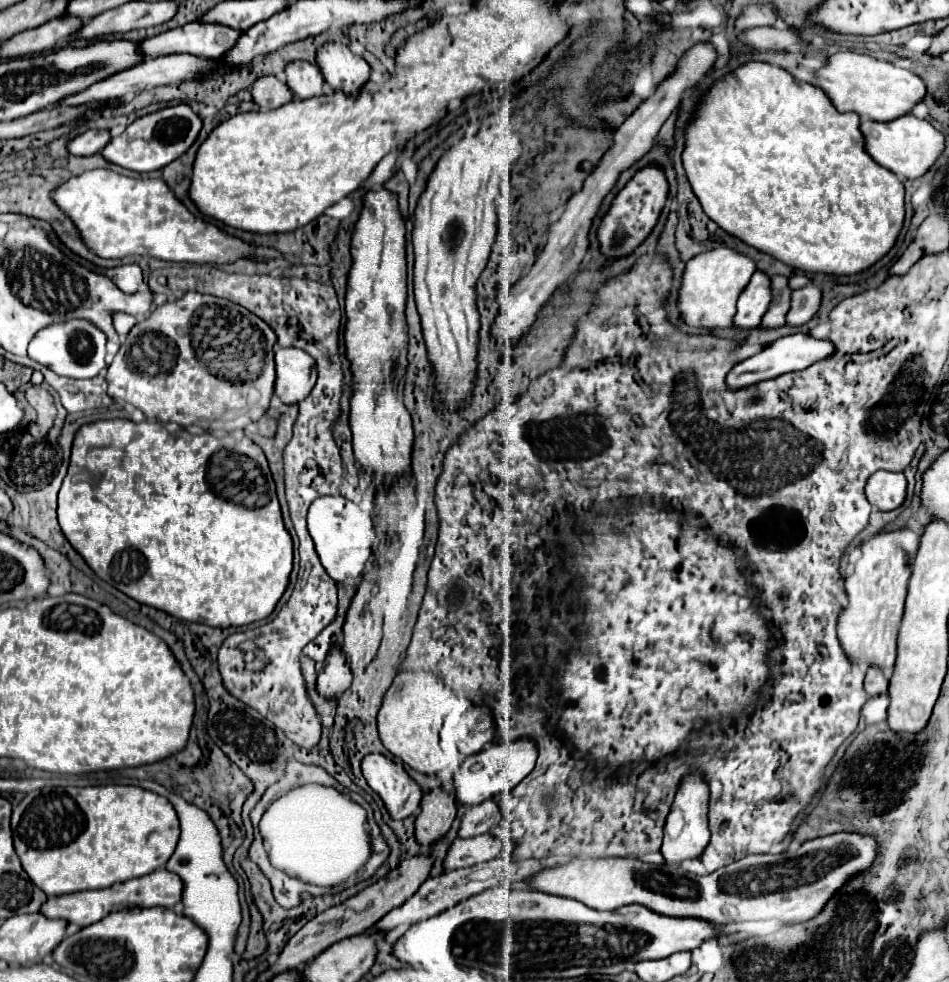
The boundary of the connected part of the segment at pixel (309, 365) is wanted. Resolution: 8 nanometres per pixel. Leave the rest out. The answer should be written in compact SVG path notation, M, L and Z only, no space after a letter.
M300 348L276 352L276 396L284 404L302 402L316 384L316 362Z

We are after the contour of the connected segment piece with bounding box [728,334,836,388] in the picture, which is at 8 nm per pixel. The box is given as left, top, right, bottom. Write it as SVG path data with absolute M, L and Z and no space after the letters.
M808 334L784 336L784 338L776 340L776 342L772 342L760 354L752 356L752 358L746 358L740 364L736 364L732 368L732 372L728 374L728 386L732 386L732 388L744 388L744 386L750 386L750 384L756 384L756 382L762 382L762 380L768 380L768 378L792 372L792 370L804 370L804 368L808 368L808 366L812 366L812 364L816 364L816 362L832 356L834 352L836 352L836 348L828 340L818 340L818 338L812 338Z

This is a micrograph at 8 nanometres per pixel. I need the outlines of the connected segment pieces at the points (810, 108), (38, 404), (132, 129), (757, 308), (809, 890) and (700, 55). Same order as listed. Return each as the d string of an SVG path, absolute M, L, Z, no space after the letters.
M746 62L746 64L738 66L734 72L722 76L720 80L714 80L714 84L702 94L700 102L696 104L694 116L690 118L690 122L684 130L684 138L686 138L686 146L682 152L682 164L686 170L688 182L696 194L698 202L702 204L702 210L728 234L758 248L760 252L774 256L776 260L780 260L792 268L800 268L804 272L826 272L832 276L858 274L858 272L870 268L876 260L880 260L894 246L896 236L902 230L904 184L902 184L902 180L898 180L898 176L894 172L882 168L868 156L868 152L864 148L864 136L860 132L858 116L854 112L840 114L820 88L816 88L808 82L796 80L784 68L778 68L778 66L772 66L766 62Z
M34 386L34 390L28 392L28 402L30 402L32 408L38 412L38 420L28 426L28 432L30 432L34 438L44 438L44 436L48 434L48 430L52 428L54 420L56 420L54 398L52 398L50 392L44 390L42 386Z
M178 104L172 108L164 108L148 116L142 116L140 120L130 124L122 136L114 138L102 150L102 154L108 162L114 162L122 168L128 168L134 172L152 172L180 158L194 144L200 130L202 130L202 118L188 104Z
M756 270L748 288L740 294L734 324L740 328L760 326L762 316L770 306L770 300L772 300L772 278L766 272Z
M838 832L808 840L796 852L750 854L706 876L670 864L648 864L638 858L574 858L552 868L542 868L528 884L546 894L580 900L596 910L644 904L654 912L664 912L664 916L700 916L714 924L772 918L788 924L816 916L848 880L874 864L876 854L878 842L874 836Z
M700 42L696 44L692 50L688 50L684 54L684 58L680 60L676 72L664 80L658 90L654 92L654 96L650 100L646 100L622 126L620 130L614 134L612 146L610 150L606 150L606 154L600 158L598 166L594 168L594 172L584 180L584 186L580 192L576 192L566 206L566 212L562 214L562 218L558 220L558 224L550 226L548 232L548 244L542 250L542 254L538 256L536 264L532 266L532 270L518 282L514 284L510 296L506 300L502 300L500 304L500 312L494 318L492 326L490 326L490 334L496 342L500 342L506 348L514 348L532 328L532 324L536 322L536 316L540 312L540 308L546 304L546 300L552 296L552 292L566 280L570 278L576 268L580 266L582 256L586 254L588 248L588 234L592 228L592 222L596 218L596 214L600 212L602 200L610 194L610 190L614 188L614 184L618 182L620 174L624 170L628 170L634 162L638 162L652 146L656 140L656 134L660 132L662 124L668 120L668 116L674 112L674 108L678 106L682 94L686 88L694 86L716 62L718 52L714 48L714 44L710 42Z

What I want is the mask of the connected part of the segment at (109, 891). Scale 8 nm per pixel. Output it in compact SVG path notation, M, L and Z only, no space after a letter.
M160 868L160 870L154 870L146 876L132 878L132 880L114 884L104 890L86 890L86 892L74 892L74 894L64 894L64 896L52 896L42 904L40 912L44 912L46 918L52 918L52 920L60 918L60 920L66 920L67 925L76 925L76 932L78 932L86 926L98 922L100 918L104 918L108 912L124 910L124 908L132 908L132 906L168 908L168 906L174 906L176 902L180 902L180 896L182 896L182 882L178 880L178 876Z

